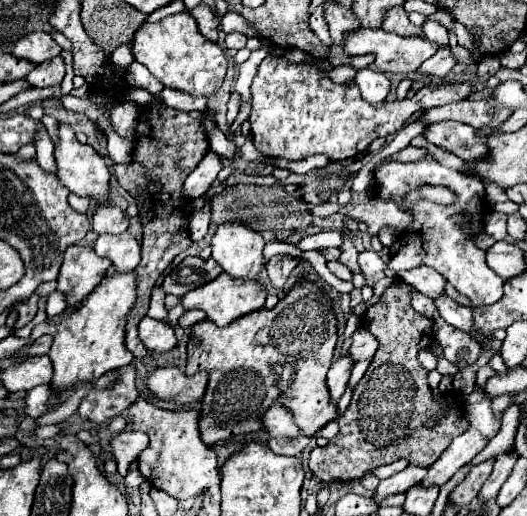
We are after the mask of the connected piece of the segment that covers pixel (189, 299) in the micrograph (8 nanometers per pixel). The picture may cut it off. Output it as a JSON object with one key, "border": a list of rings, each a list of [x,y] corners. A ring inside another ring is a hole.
{"border":[[[220,274],[212,282],[200,286],[196,290],[186,292],[184,296],[166,296],[166,308],[172,310],[178,304],[182,304],[184,310],[194,310],[196,308],[196,310],[206,312],[206,318],[210,318],[214,324],[226,326],[226,324],[234,322],[236,318],[262,308],[264,300],[266,300],[266,290],[260,286],[260,282],[254,282],[254,286],[242,286],[242,282],[234,282],[234,280],[226,278],[226,274]]]}

